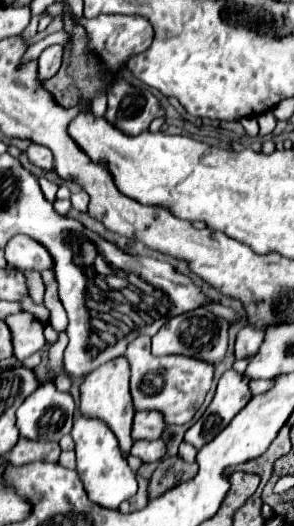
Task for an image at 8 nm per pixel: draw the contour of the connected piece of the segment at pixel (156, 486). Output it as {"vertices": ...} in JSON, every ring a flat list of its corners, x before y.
{"vertices":[[181,456,163,458,149,480,149,498,161,496,161,492,165,492,167,488,173,488,177,482,183,482,183,480,189,480,189,476,195,476,195,472,197,472,197,464,185,462]]}

